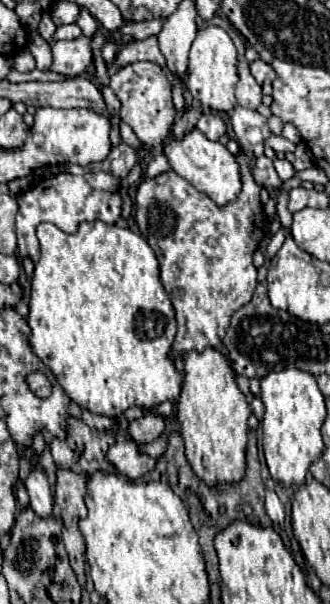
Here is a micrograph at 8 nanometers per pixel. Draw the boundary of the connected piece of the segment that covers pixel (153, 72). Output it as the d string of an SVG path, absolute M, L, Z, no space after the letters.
M137 61L125 65L111 77L111 89L121 99L121 119L135 131L135 135L151 147L163 145L175 121L175 107L171 89L167 89L165 69L151 61Z

